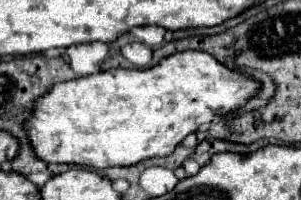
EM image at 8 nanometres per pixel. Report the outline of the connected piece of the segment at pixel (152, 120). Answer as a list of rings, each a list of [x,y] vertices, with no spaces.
[[[184,50],[160,60],[160,64],[146,70],[114,68],[104,70],[102,74],[56,84],[54,90],[46,92],[36,102],[38,106],[34,108],[34,118],[26,122],[26,132],[36,156],[44,162],[92,166],[98,170],[108,166],[134,166],[146,158],[170,156],[188,134],[198,132],[216,116],[236,112],[248,100],[252,100],[260,88],[262,86],[258,80],[244,72],[222,66],[208,52]]]

